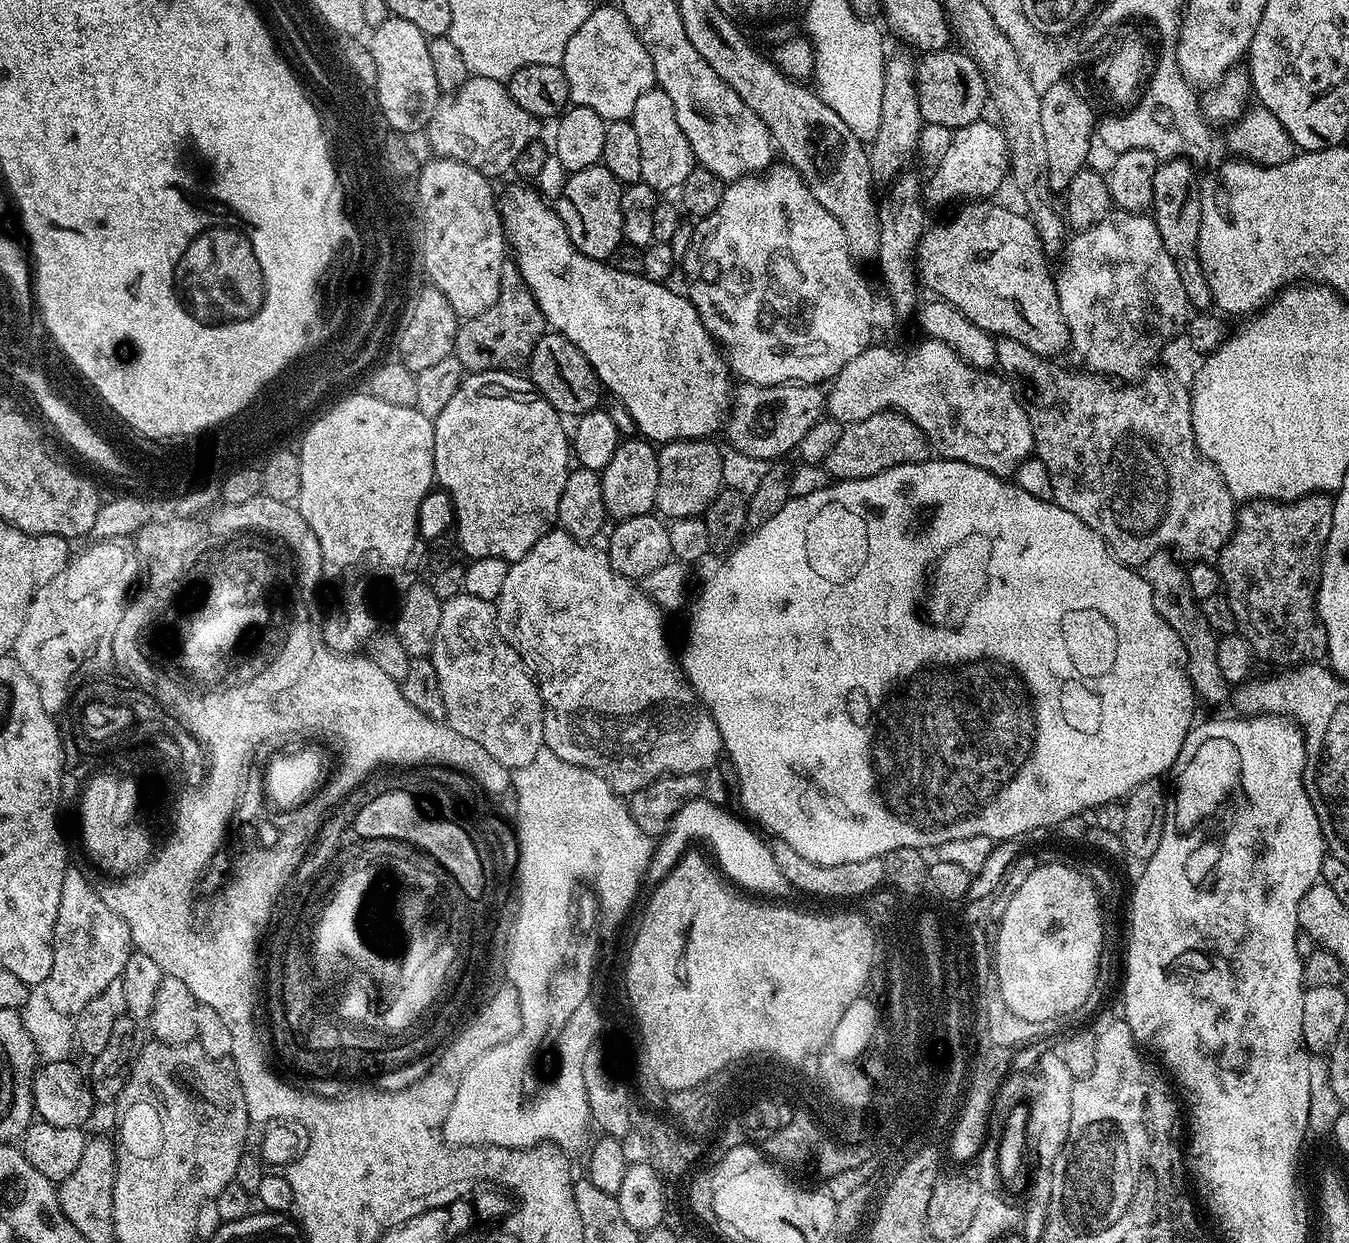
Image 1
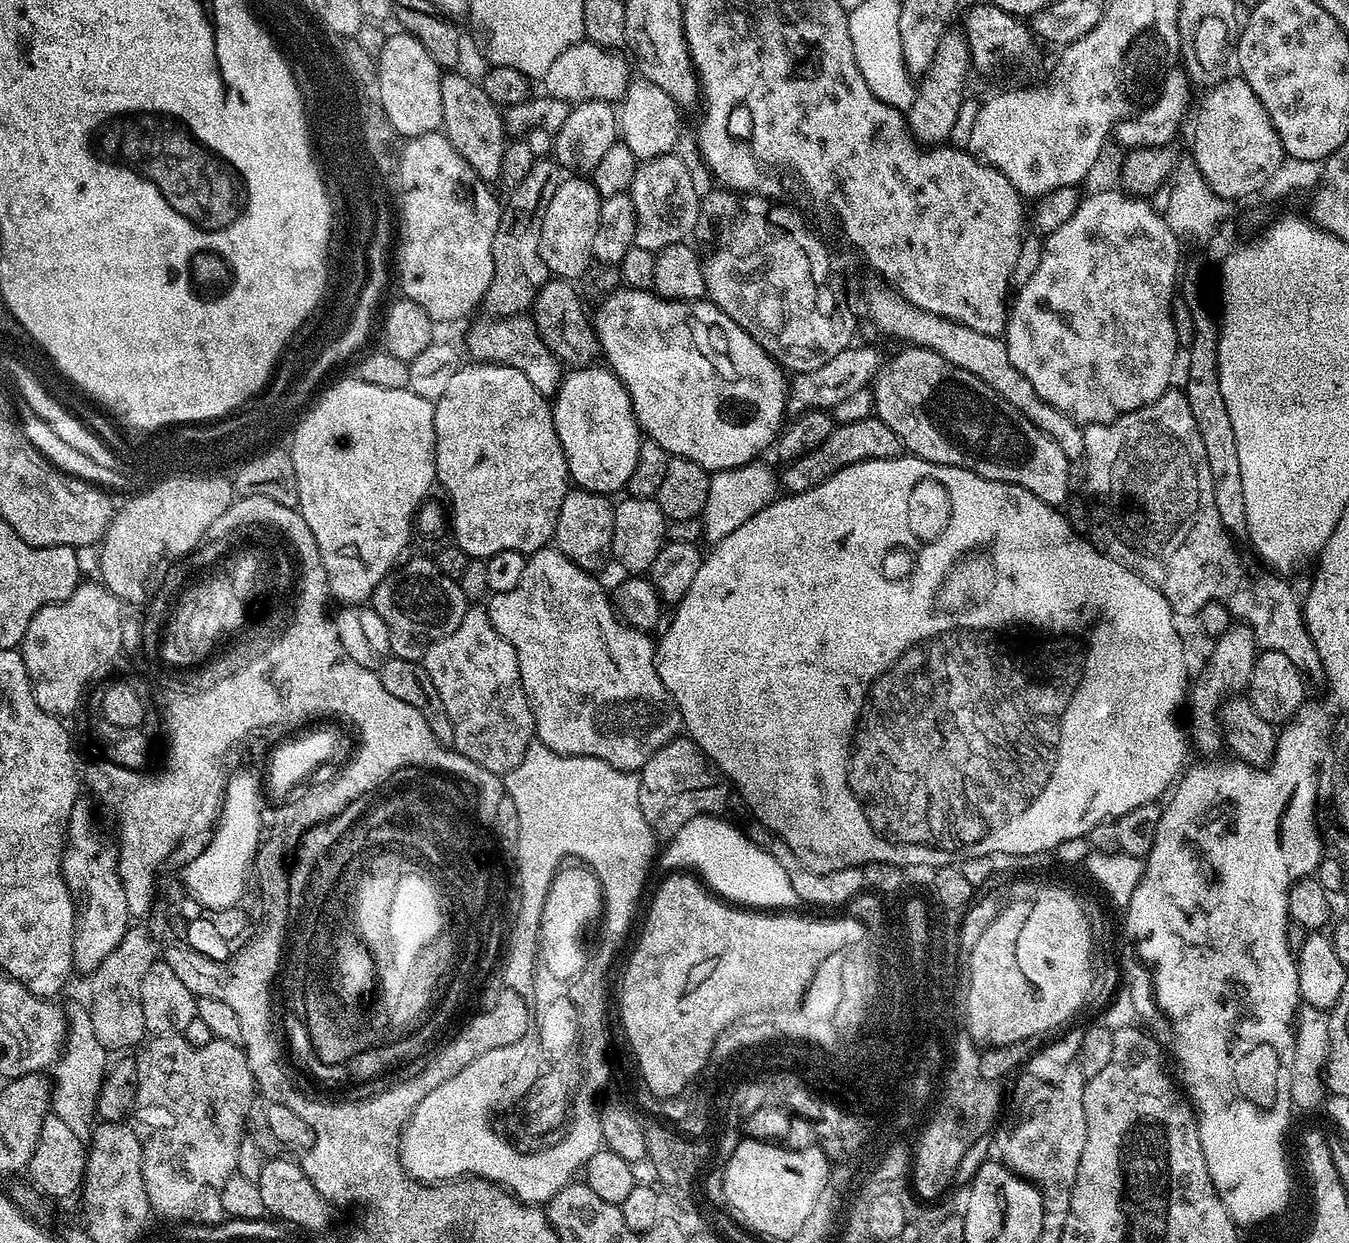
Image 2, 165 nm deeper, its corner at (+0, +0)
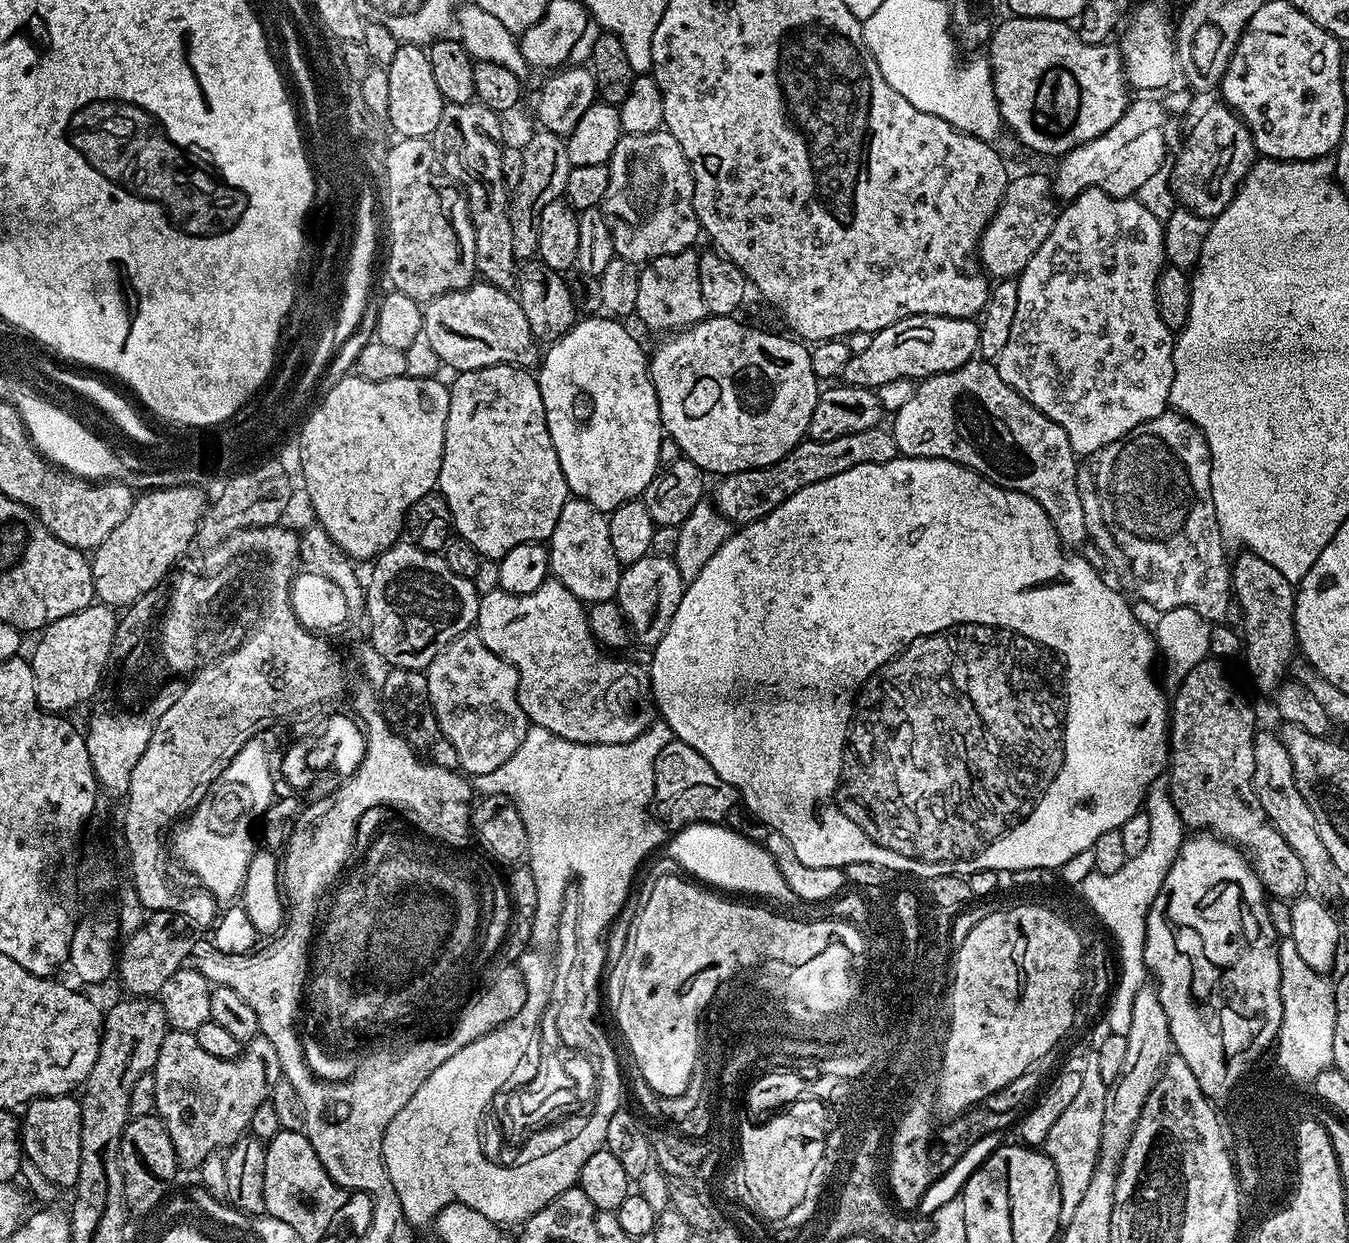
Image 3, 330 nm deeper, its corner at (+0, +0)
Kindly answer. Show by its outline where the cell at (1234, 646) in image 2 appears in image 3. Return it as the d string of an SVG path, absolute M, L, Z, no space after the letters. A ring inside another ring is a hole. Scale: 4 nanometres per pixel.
M1209 658L1198 662L1194 670L1175 689L1176 701L1170 704L1170 791L1172 801L1178 810L1185 829L1204 830L1213 836L1236 845L1248 857L1253 870L1264 884L1269 897L1292 902L1305 891L1304 884L1309 883L1302 858L1290 850L1290 846L1278 834L1270 821L1266 810L1256 797L1254 790L1254 746L1252 741L1258 731L1256 712L1248 701L1248 696L1236 685L1229 665L1225 661Z

